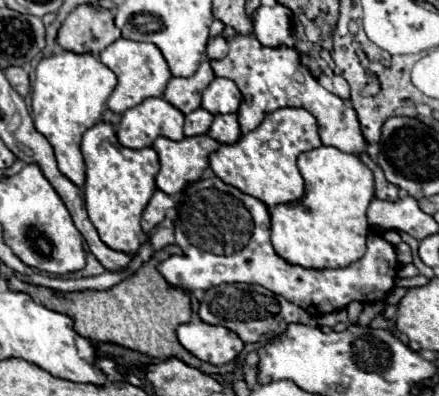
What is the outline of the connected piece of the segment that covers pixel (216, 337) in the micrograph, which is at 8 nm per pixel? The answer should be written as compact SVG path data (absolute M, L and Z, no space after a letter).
M187 322L177 328L179 342L193 356L203 362L221 366L229 364L243 350L243 340L229 328L221 328L219 324L205 322Z

